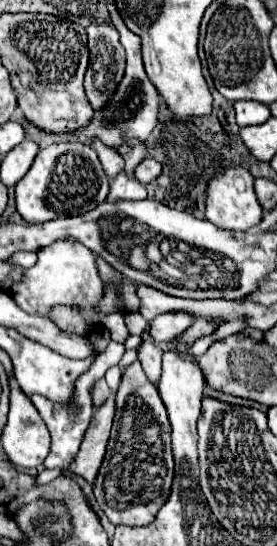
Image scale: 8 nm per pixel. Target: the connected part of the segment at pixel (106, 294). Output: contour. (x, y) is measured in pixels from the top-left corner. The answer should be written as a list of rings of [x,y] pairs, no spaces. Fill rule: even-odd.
[[[121,280],[121,282],[109,282],[103,288],[103,298],[99,304],[95,304],[95,312],[105,318],[113,312],[139,312],[141,300],[137,296],[137,284],[131,280]]]

